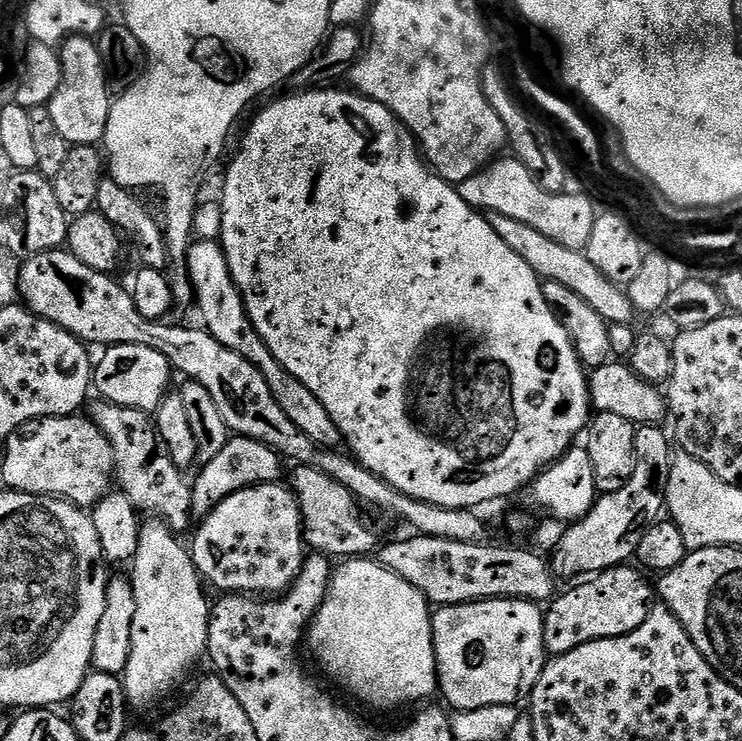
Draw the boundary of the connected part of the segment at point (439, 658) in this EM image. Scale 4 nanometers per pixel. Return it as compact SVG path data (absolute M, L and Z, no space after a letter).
M471 600L469 604L445 604L437 607L432 612L432 637L434 638L434 650L436 651L436 674L438 677L438 692L442 697L445 696L453 705L453 709L474 710L478 706L496 706L498 704L521 703L520 699L527 697L532 688L538 682L546 663L546 653L544 650L544 639L542 630L544 629L544 612L541 611L531 600Z

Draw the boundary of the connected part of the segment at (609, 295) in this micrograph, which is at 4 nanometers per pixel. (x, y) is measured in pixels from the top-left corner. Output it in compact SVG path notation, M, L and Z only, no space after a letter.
M488 212L486 219L494 234L498 234L498 238L502 238L502 242L506 242L506 246L510 246L510 250L514 250L514 254L518 254L518 258L522 258L522 262L526 262L541 281L558 282L566 286L566 290L574 290L582 302L590 302L590 306L594 306L594 310L598 310L609 324L633 323L634 309L627 291L606 278L606 274L590 262L587 251L570 250L570 246L562 246L562 242L554 242L554 238L546 238L546 234L534 230L534 226L514 222L514 218L506 218L497 212Z

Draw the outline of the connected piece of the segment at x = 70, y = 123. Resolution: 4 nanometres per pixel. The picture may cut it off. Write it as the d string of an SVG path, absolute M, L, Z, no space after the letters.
M71 36L59 45L58 51L62 62L62 82L52 101L46 105L50 118L54 118L59 132L73 146L99 145L106 134L108 115L114 103L108 90L108 72L104 68L99 43L87 36Z

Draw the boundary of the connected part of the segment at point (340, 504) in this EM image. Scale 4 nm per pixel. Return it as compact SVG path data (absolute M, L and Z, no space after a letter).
M309 464L293 467L290 487L296 495L300 516L304 519L304 542L313 553L329 558L364 558L369 555L372 532L368 520L360 513L361 501L352 496L342 482L327 476Z

